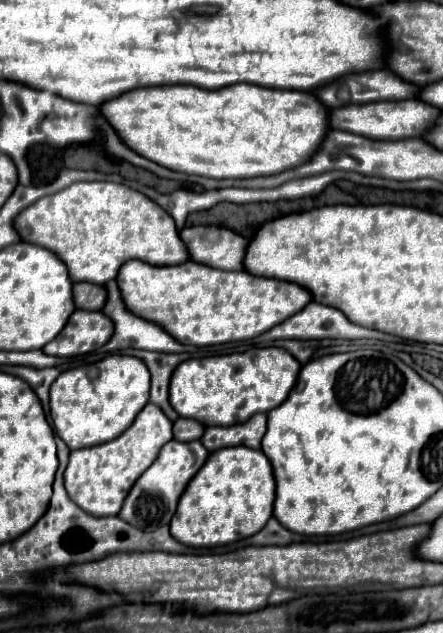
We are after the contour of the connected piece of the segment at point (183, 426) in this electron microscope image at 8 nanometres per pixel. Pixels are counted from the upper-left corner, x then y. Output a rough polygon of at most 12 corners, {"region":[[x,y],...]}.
{"region":[[177,418],[173,436],[179,442],[199,440],[205,426]]}

